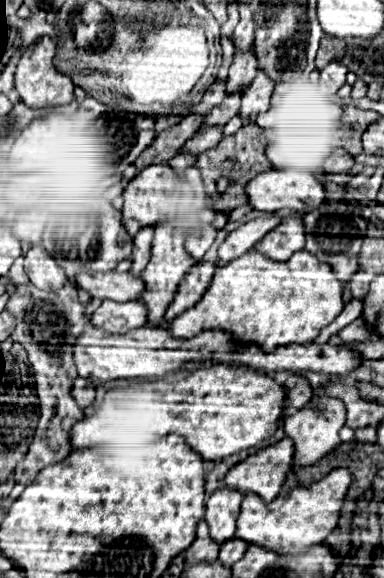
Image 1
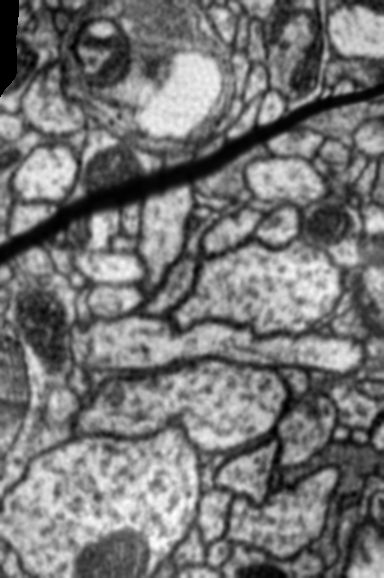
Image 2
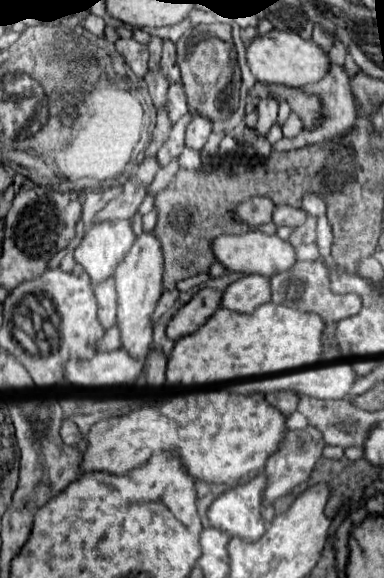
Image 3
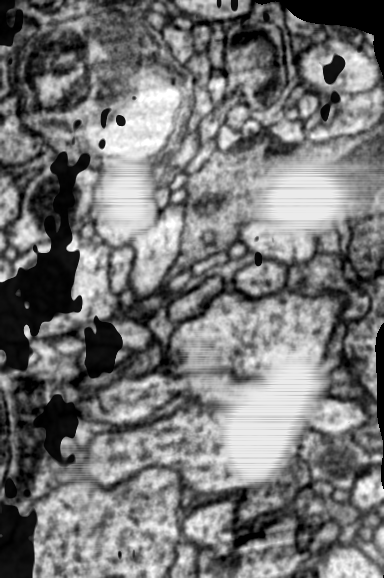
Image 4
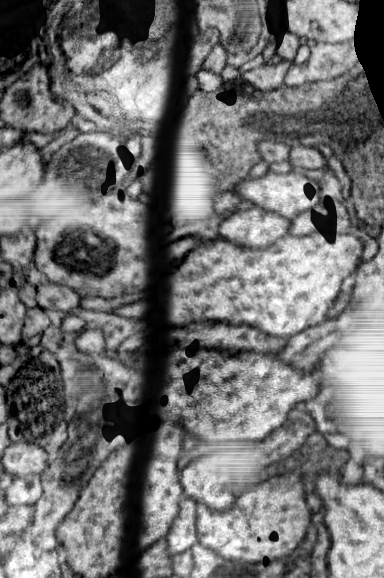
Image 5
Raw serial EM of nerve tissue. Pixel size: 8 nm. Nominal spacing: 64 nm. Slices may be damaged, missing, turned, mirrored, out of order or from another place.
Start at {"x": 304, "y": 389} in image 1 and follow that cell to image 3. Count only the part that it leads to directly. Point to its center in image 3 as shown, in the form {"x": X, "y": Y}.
{"x": 286, "y": 403}

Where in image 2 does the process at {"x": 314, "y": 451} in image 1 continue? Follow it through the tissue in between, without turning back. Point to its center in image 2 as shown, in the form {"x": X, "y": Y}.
{"x": 306, "y": 428}

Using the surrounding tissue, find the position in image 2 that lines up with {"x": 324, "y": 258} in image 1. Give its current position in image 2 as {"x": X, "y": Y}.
{"x": 315, "y": 250}

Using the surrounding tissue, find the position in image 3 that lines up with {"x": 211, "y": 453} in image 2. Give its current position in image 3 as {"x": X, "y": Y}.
{"x": 204, "y": 489}

